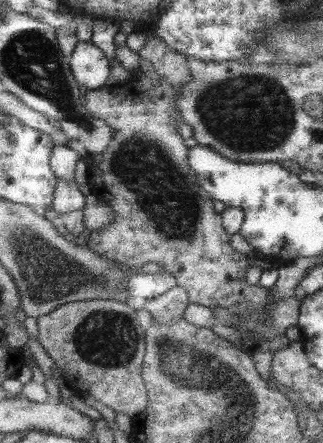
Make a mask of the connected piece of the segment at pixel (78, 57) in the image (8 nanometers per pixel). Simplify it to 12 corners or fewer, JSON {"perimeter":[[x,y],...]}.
{"perimeter":[[92,40],[78,41],[73,79],[86,90],[111,76],[107,54]]}

